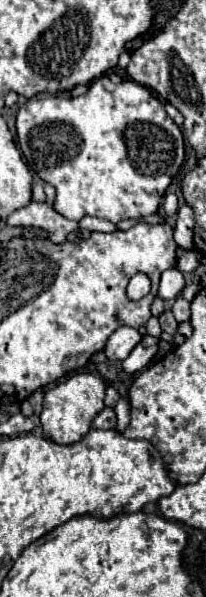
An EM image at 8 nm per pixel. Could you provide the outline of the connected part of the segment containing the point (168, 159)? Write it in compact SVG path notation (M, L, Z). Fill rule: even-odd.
M107 76L95 80L85 96L31 98L19 108L17 138L23 156L27 158L35 174L55 186L57 198L53 208L67 220L95 216L117 224L119 220L137 220L157 214L161 196L171 184L171 178L179 172L185 158L181 130L167 116L159 98L155 98L149 88L133 80L113 84Z

